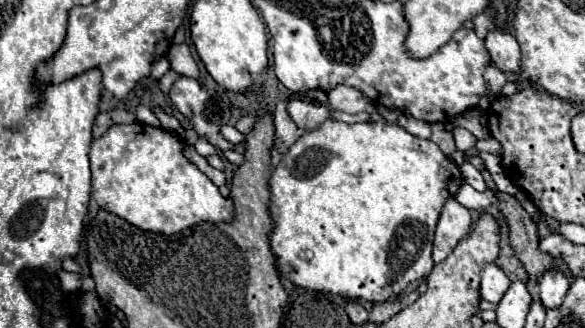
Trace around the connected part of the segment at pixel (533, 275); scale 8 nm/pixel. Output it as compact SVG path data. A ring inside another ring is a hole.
M500 194L498 200L500 200L500 210L504 212L510 228L510 244L530 276L528 282L534 284L546 270L552 270L556 262L552 256L540 252L536 224L528 216L528 212L518 204L518 200L508 194Z

